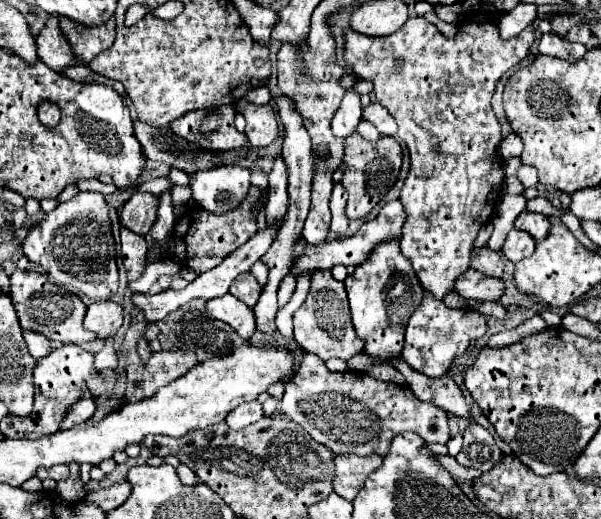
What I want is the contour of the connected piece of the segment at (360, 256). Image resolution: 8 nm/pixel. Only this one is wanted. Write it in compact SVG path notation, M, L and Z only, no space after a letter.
M396 199L396 201L388 201L376 219L372 221L364 221L362 227L350 235L350 237L340 237L340 239L332 239L328 243L320 243L320 247L312 247L306 243L304 247L304 255L300 255L300 259L296 259L292 263L292 269L290 273L294 277L302 275L302 273L312 273L312 271L318 271L318 269L332 269L334 265L360 265L368 259L368 255L372 253L372 249L378 245L378 243L384 243L384 241L392 241L392 239L400 239L402 235L402 225L406 221L406 211L402 207L402 203Z

